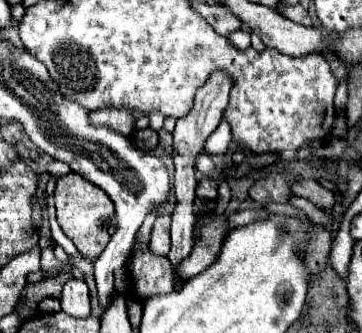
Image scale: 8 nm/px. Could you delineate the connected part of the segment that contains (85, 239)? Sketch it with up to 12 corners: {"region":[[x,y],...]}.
{"region":[[78,174],[56,182],[56,214],[84,256],[116,230],[114,202]]}

